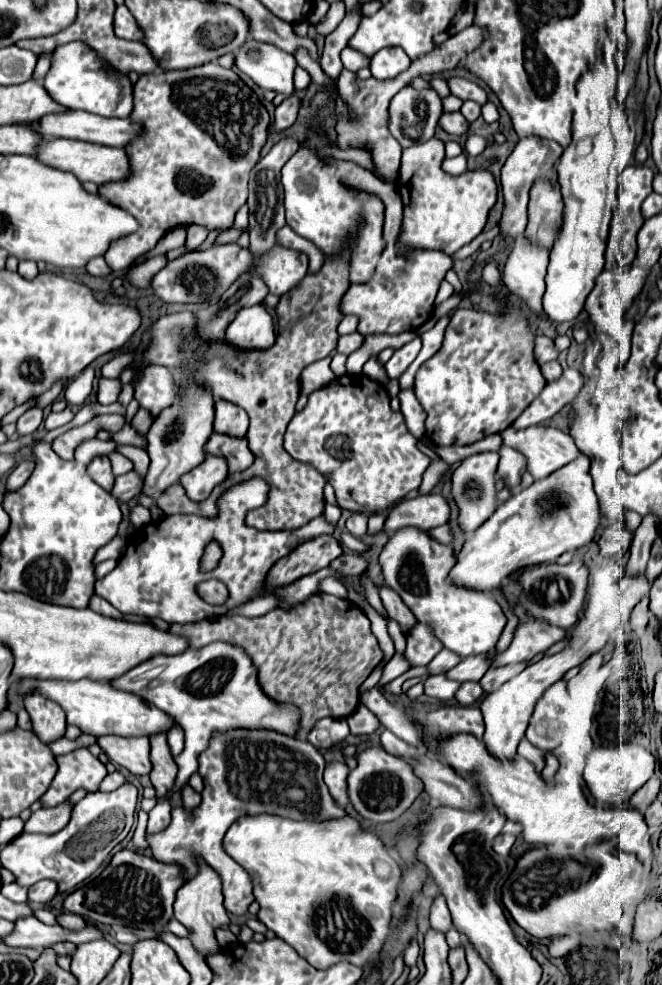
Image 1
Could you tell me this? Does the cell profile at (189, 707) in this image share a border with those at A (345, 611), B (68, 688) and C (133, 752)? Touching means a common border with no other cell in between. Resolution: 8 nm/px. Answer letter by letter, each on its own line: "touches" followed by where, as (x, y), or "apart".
A: touches (257, 676)
B: touches (146, 700)
C: apart

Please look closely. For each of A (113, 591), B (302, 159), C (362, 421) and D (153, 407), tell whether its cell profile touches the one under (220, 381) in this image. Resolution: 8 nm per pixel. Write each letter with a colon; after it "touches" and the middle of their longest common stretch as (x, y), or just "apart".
A: touches (248, 511)
B: touches (349, 266)
C: touches (296, 457)
D: touches (159, 365)

